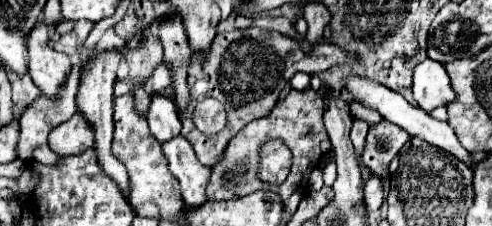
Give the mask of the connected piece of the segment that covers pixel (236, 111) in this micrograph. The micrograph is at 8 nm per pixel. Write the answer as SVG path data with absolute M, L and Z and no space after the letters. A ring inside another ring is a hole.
M260 28L218 32L216 38L212 40L208 54L202 54L200 60L192 60L188 64L190 102L186 110L178 110L180 120L182 120L182 136L192 144L198 160L208 168L214 168L222 160L228 140L232 140L240 132L242 126L246 126L252 120L264 118L266 114L272 112L274 104L278 102L280 92L284 90L284 86L290 82L290 78L296 72L318 74L336 64L352 64L356 60L358 60L356 54L330 42L324 42L322 46L318 46L318 50L312 48L310 56L306 56L300 50L298 40L282 36L280 32L262 32ZM208 96L220 100L226 106L226 114L228 114L226 128L214 136L202 134L190 122L196 102Z

